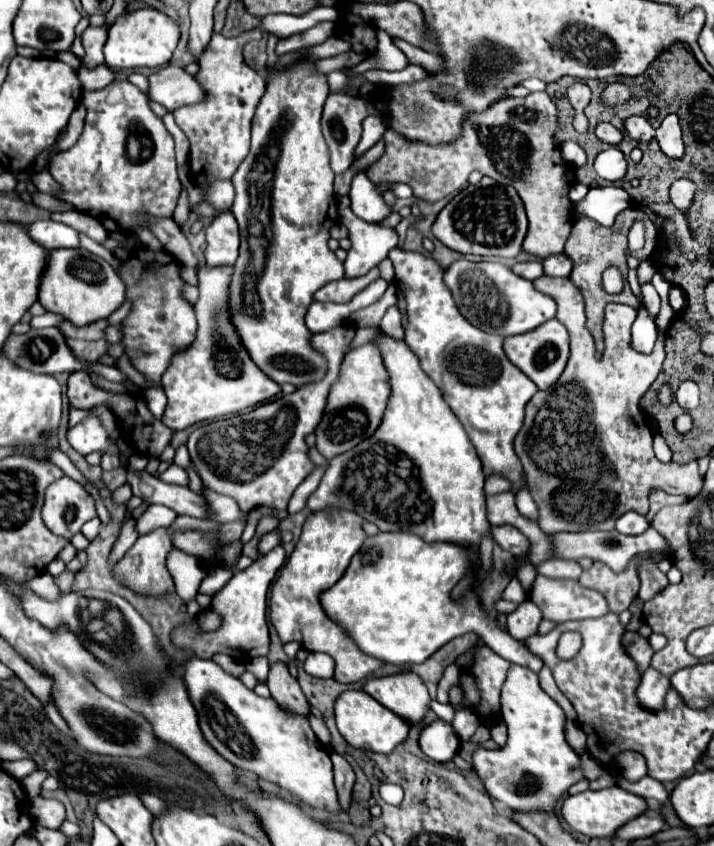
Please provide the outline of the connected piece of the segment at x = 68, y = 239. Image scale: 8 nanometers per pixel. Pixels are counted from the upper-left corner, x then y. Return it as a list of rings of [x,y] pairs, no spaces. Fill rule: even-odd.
[[[38,220],[34,224],[28,226],[30,236],[36,242],[42,242],[44,248],[48,250],[56,250],[56,248],[80,248],[80,238],[78,232],[62,222],[54,222],[54,220]]]

